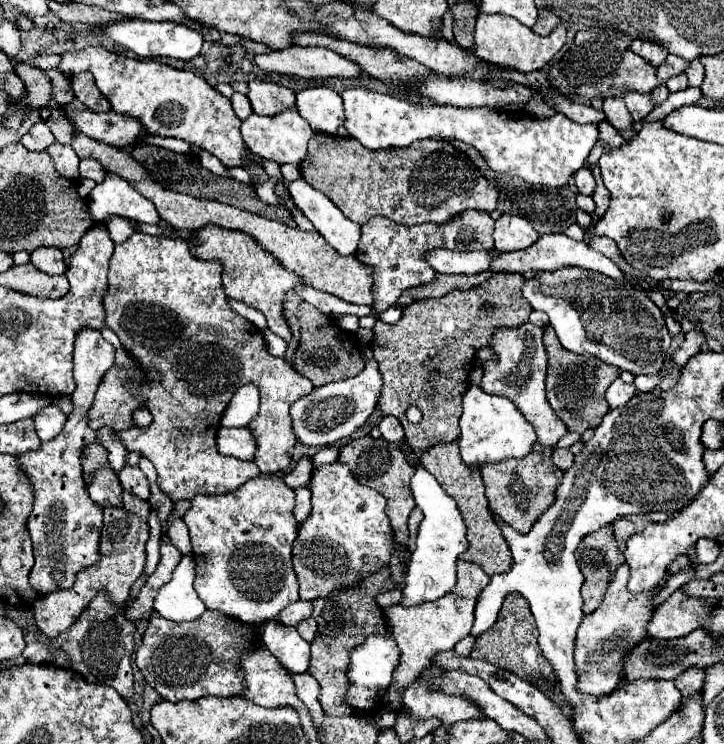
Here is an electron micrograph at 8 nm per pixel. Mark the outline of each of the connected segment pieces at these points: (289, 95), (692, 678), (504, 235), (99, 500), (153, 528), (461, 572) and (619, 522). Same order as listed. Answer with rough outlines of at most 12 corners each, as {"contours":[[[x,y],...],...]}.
{"contours":[[[248,82],[254,114],[294,108],[294,92],[272,82]],[[692,668],[676,678],[682,698],[702,692],[704,670]],[[520,216],[496,220],[498,252],[532,246],[538,232]],[[110,466],[96,470],[88,494],[100,508],[122,508],[122,486]],[[150,516],[144,574],[150,576],[160,560],[160,522]],[[458,560],[458,582],[434,602],[384,610],[400,648],[388,686],[394,712],[440,650],[470,634],[480,566]],[[614,520],[614,538],[620,550],[636,532],[634,522]]]}

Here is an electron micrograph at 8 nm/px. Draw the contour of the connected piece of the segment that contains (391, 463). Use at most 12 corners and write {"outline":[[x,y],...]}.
{"outline":[[354,438],[340,462],[386,500],[394,538],[408,540],[414,466],[384,438]]}

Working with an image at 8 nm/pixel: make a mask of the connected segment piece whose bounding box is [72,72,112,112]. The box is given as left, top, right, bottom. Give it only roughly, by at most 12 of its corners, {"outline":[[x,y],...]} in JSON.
{"outline":[[92,72],[72,76],[76,98],[92,112],[108,112]]}

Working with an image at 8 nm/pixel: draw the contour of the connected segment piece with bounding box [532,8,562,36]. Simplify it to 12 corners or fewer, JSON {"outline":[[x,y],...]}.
{"outline":[[550,10],[538,12],[532,28],[540,36],[548,36],[560,26],[560,18]]}

